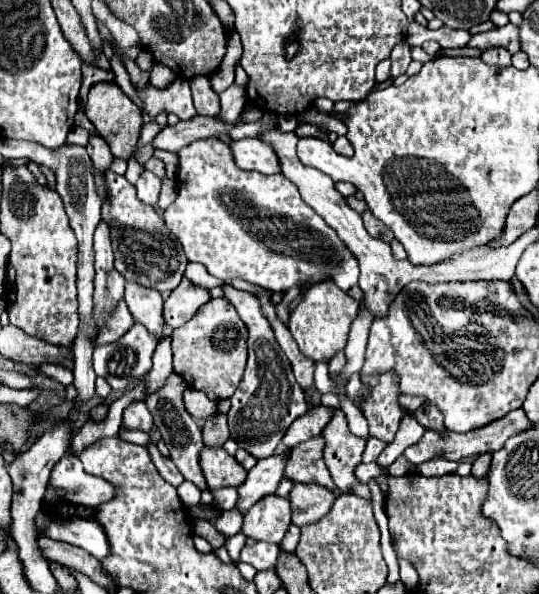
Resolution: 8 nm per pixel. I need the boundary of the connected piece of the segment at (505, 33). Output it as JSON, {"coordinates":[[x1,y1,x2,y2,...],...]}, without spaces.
{"coordinates":[[506,24,502,28,494,28,490,32,474,34,470,40,472,48,486,50,486,48,506,48,510,54,516,54,520,50,518,42,518,28,514,24]]}

